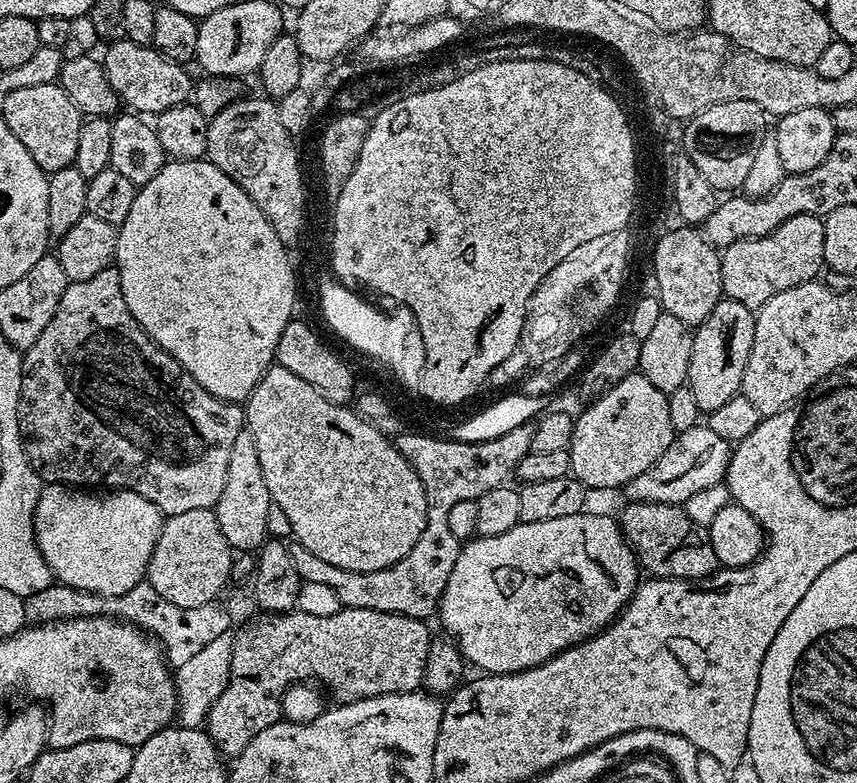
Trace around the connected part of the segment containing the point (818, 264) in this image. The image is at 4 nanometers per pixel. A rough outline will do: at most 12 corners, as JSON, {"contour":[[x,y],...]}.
{"contour":[[823,219],[720,252],[723,295],[758,310],[826,268]]}

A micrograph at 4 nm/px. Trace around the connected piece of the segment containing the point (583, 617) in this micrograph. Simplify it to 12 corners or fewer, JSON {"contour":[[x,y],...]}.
{"contour":[[585,510],[467,541],[438,617],[525,672],[603,632],[642,569]]}

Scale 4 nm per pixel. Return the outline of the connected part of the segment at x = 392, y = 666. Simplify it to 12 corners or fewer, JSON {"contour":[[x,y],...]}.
{"contour":[[382,610],[235,629],[206,731],[235,758],[297,682],[353,704],[424,683],[427,623]]}

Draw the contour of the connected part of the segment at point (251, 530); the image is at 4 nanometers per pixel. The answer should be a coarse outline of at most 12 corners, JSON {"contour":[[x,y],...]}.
{"contour":[[254,434],[234,438],[214,509],[226,542],[269,539],[272,495]]}

